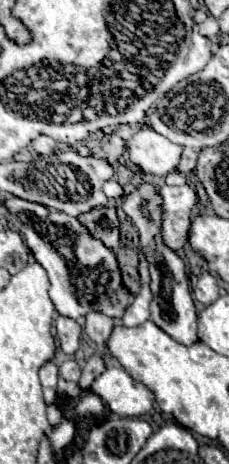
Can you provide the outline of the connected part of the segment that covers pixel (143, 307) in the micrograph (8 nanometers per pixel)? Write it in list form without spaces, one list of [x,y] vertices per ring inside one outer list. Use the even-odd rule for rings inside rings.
[[[146,256],[140,258],[140,292],[132,298],[128,304],[128,310],[124,312],[122,324],[124,326],[138,326],[150,318],[150,302],[152,302],[152,292],[150,292],[150,272],[148,272],[148,262]]]

